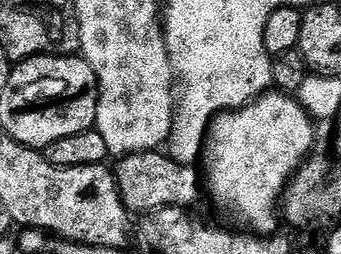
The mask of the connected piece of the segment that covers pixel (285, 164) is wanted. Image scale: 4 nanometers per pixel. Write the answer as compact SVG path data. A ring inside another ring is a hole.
M266 90L248 104L218 112L210 120L203 141L203 180L207 185L207 196L210 196L223 211L230 212L242 224L242 229L258 236L274 235L278 231L279 205L285 195L285 186L292 180L293 173L314 151L313 127L315 121L305 113L305 107L292 95L280 90Z

